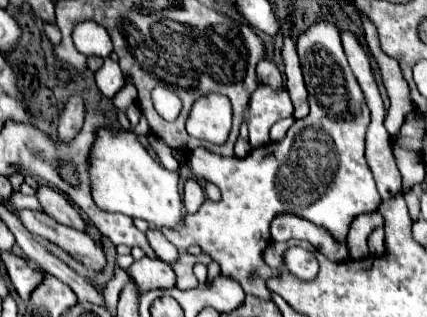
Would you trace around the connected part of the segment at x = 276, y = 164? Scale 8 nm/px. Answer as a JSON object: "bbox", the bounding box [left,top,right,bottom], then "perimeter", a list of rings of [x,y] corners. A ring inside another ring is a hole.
{"bbox":[164,21,382,301],"perimeter":[[[318,21],[298,37],[296,47],[308,89],[308,117],[298,119],[280,143],[254,149],[244,159],[220,157],[206,149],[192,151],[186,163],[192,177],[198,183],[214,183],[222,199],[220,203],[206,199],[198,213],[184,217],[180,229],[164,231],[166,239],[172,241],[178,251],[198,245],[218,261],[226,277],[240,283],[246,295],[264,301],[270,301],[272,295],[264,285],[270,267],[264,265],[262,251],[272,243],[270,221],[278,213],[300,215],[324,227],[336,241],[344,241],[352,219],[360,213],[376,211],[382,202],[364,159],[364,135],[370,125],[370,109],[346,61],[340,31],[334,23]]]}

